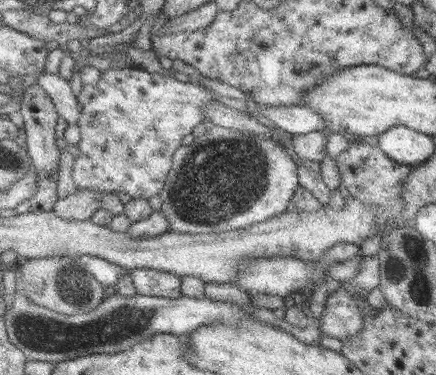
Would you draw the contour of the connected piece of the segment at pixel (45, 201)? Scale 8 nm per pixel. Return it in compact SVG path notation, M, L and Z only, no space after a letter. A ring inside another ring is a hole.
M31 84L22 91L20 114L25 132L26 152L30 162L37 172L36 192L29 199L31 211L46 212L52 209L56 199L56 187L58 177L58 161L60 151L55 146L57 139L55 133L55 121L58 117L50 97L37 84Z

